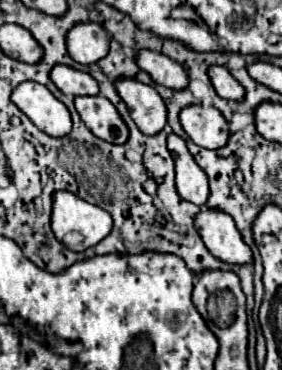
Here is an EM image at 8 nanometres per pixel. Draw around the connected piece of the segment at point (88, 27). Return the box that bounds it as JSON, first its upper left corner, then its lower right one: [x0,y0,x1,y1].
[66,23,110,65]

